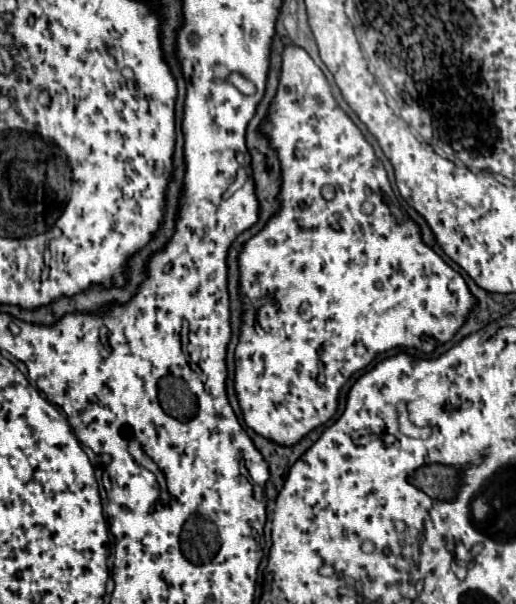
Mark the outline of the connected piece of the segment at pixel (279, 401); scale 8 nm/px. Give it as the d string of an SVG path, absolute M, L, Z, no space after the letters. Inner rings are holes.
M285 45L283 55L281 55L281 77L279 77L279 87L277 93L269 105L267 117L259 127L259 133L263 133L269 139L269 147L277 151L279 163L281 163L281 189L279 189L279 211L265 223L265 227L253 235L241 249L239 253L239 293L245 301L247 317L243 317L243 323L247 323L247 331L239 335L237 351L235 351L235 391L239 397L239 407L243 411L243 419L249 429L253 429L257 435L277 443L291 447L299 443L307 433L317 429L319 425L325 425L333 413L337 411L337 397L345 381L365 365L373 361L375 355L395 349L395 347L413 347L423 353L433 353L439 345L447 343L453 339L457 329L467 321L471 309L477 305L477 299L469 291L465 279L451 269L431 247L427 247L421 239L421 229L419 225L399 209L397 199L393 195L391 183L387 179L387 171L383 163L377 159L373 147L367 143L367 139L361 135L361 131L355 127L355 123L347 117L347 113L337 105L329 81L325 79L323 71L315 65L315 61L309 57L309 53L297 45ZM325 185L331 185L335 189L335 197L325 201L321 195L321 189ZM261 295L271 295L275 297L275 305L255 305L255 299Z

